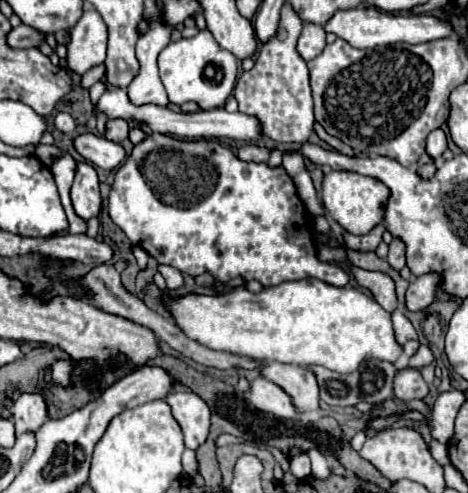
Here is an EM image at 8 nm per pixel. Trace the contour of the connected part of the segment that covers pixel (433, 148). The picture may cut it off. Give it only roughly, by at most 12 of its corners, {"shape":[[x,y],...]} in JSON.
{"shape":[[441,128],[427,136],[427,154],[439,160],[447,150]]}

